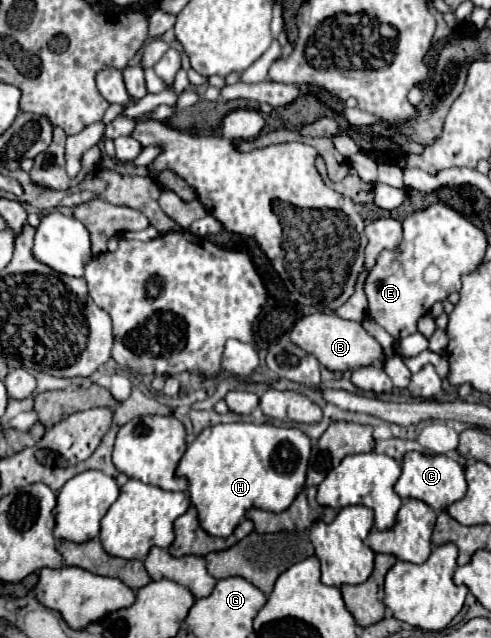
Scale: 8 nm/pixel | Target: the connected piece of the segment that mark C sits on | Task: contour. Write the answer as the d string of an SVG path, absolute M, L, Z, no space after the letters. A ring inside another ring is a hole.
M409 452L403 458L401 468L403 468L403 474L395 484L395 492L401 498L423 500L433 510L447 510L453 502L461 500L467 492L467 482L465 482L465 474L463 474L461 464L443 456L443 454L427 456L427 454L421 454L421 452Z

